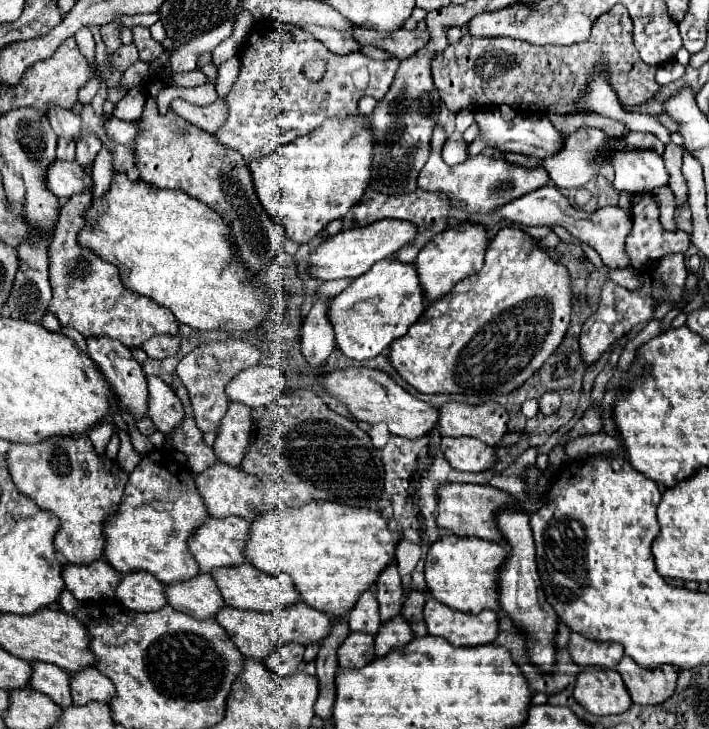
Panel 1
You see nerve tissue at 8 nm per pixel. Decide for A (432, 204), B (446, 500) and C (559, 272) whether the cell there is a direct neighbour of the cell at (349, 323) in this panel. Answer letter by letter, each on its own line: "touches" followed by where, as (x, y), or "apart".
A: touches (403, 261)
B: apart
C: touches (409, 328)

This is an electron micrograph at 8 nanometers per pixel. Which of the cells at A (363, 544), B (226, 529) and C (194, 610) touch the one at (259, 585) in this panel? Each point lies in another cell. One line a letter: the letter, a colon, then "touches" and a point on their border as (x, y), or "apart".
A: touches (278, 575)
B: touches (227, 566)
C: touches (217, 588)

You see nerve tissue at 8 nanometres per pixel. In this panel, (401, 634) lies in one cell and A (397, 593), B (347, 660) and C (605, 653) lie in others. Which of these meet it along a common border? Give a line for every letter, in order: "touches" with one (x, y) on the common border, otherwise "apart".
A: touches (391, 618)
B: touches (373, 646)
C: apart

